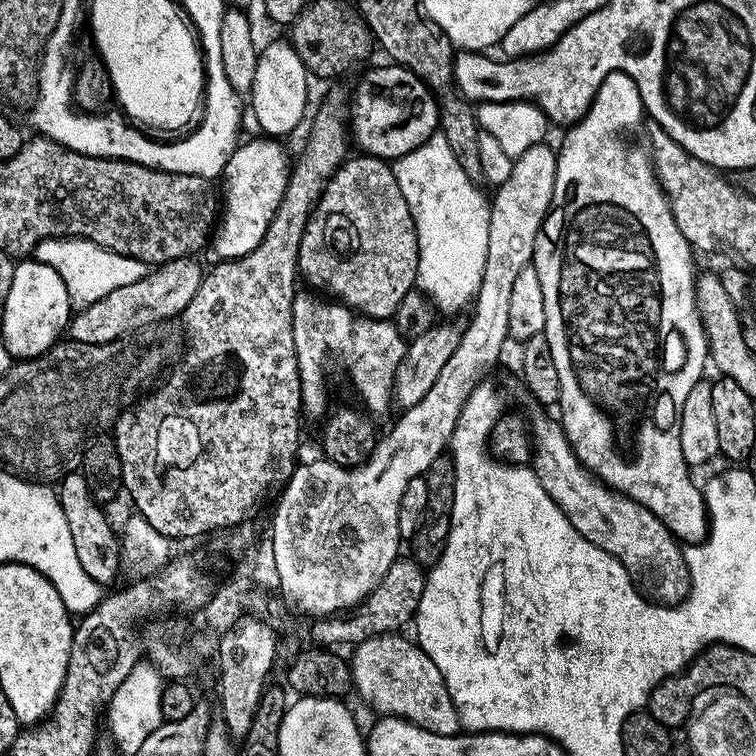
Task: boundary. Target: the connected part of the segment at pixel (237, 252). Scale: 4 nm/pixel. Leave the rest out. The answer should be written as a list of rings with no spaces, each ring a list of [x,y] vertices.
[[[252,138],[249,144],[241,143],[232,157],[226,162],[222,173],[225,188],[222,188],[222,215],[214,228],[214,235],[210,240],[210,248],[216,251],[215,259],[237,260],[240,256],[250,254],[250,250],[257,248],[278,210],[278,204],[282,202],[284,191],[288,185],[288,175],[290,173],[289,161],[284,161],[284,148],[279,139],[276,138]]]

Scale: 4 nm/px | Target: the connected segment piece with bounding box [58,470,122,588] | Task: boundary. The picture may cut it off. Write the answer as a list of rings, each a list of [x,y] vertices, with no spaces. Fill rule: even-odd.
[[[80,470],[66,474],[58,482],[58,495],[60,498],[60,505],[63,508],[63,514],[66,516],[66,522],[70,529],[70,538],[73,539],[74,550],[77,551],[77,557],[82,565],[83,570],[88,573],[88,576],[92,578],[102,587],[109,587],[119,575],[121,575],[121,541],[119,540],[117,531],[114,532],[107,516],[104,514],[105,510],[101,505],[97,504],[97,501],[91,494],[89,483],[86,482],[86,478]]]

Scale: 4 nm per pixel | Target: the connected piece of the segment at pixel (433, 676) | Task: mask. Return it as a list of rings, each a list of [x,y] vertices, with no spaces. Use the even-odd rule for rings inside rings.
[[[404,634],[372,636],[369,640],[355,645],[353,656],[350,656],[352,669],[352,687],[355,695],[360,695],[380,716],[397,716],[403,720],[411,720],[420,728],[430,730],[439,736],[455,736],[461,731],[460,719],[456,707],[452,705],[450,694],[446,690],[446,682],[442,678],[442,670],[430,662],[428,655],[420,649],[415,639],[404,637]]]

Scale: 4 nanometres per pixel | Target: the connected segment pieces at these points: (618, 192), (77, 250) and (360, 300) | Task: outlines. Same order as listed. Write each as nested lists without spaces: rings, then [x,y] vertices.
[[[611,72],[606,79],[602,82],[602,86],[597,90],[595,98],[592,100],[592,107],[589,108],[588,113],[577,122],[577,124],[571,125],[567,129],[568,132],[564,136],[564,141],[558,144],[558,151],[556,153],[556,177],[554,178],[554,194],[552,195],[552,201],[548,207],[548,213],[546,218],[542,222],[540,227],[540,233],[536,239],[536,245],[534,246],[534,254],[532,255],[531,267],[538,270],[538,282],[542,282],[542,294],[544,295],[544,301],[546,302],[546,322],[544,323],[543,334],[544,337],[550,342],[550,354],[554,354],[554,366],[558,370],[558,378],[556,379],[558,385],[558,401],[560,400],[560,413],[558,413],[558,419],[560,425],[564,428],[566,438],[570,442],[570,446],[574,450],[574,454],[579,458],[580,463],[584,465],[588,471],[592,472],[600,480],[604,481],[608,487],[614,489],[616,492],[620,492],[623,496],[629,496],[634,502],[638,502],[642,506],[646,506],[646,510],[650,510],[655,514],[658,519],[668,527],[673,534],[678,534],[679,539],[683,541],[685,545],[698,544],[701,540],[705,539],[708,535],[708,525],[710,523],[710,517],[708,515],[708,508],[704,505],[704,494],[701,485],[695,484],[692,481],[689,465],[684,463],[682,458],[682,440],[680,438],[680,415],[682,414],[682,406],[686,402],[686,394],[690,394],[690,390],[694,390],[694,386],[705,375],[704,364],[709,363],[710,357],[708,354],[708,339],[704,333],[704,327],[700,321],[700,315],[696,309],[696,277],[698,275],[698,267],[692,261],[694,257],[694,249],[691,244],[686,242],[686,238],[682,238],[682,230],[678,230],[678,222],[674,222],[674,214],[670,210],[668,200],[664,196],[664,191],[660,188],[660,183],[656,177],[656,171],[652,168],[652,162],[649,153],[645,151],[643,147],[635,148],[632,144],[627,144],[626,141],[620,137],[620,132],[632,132],[640,124],[640,119],[645,119],[646,113],[644,111],[644,100],[640,96],[638,86],[629,78],[624,72]]]
[[[43,240],[34,249],[34,258],[50,266],[50,270],[54,270],[58,278],[62,278],[68,300],[76,310],[89,308],[91,304],[98,302],[98,298],[106,298],[110,290],[118,290],[118,286],[130,286],[130,282],[138,282],[146,275],[146,266],[140,260],[114,254],[89,240]]]
[[[367,154],[355,156],[349,157],[337,168],[335,174],[331,176],[330,182],[324,187],[319,202],[312,209],[312,213],[308,217],[306,230],[302,234],[297,269],[303,279],[305,277],[312,285],[328,290],[330,292],[328,294],[331,297],[338,299],[353,311],[357,311],[361,315],[374,317],[376,320],[391,319],[397,311],[398,304],[400,304],[402,298],[415,287],[418,266],[417,230],[414,226],[412,215],[409,212],[409,207],[406,206],[406,198],[403,197],[402,190],[399,189],[397,176],[392,170],[392,164]]]

